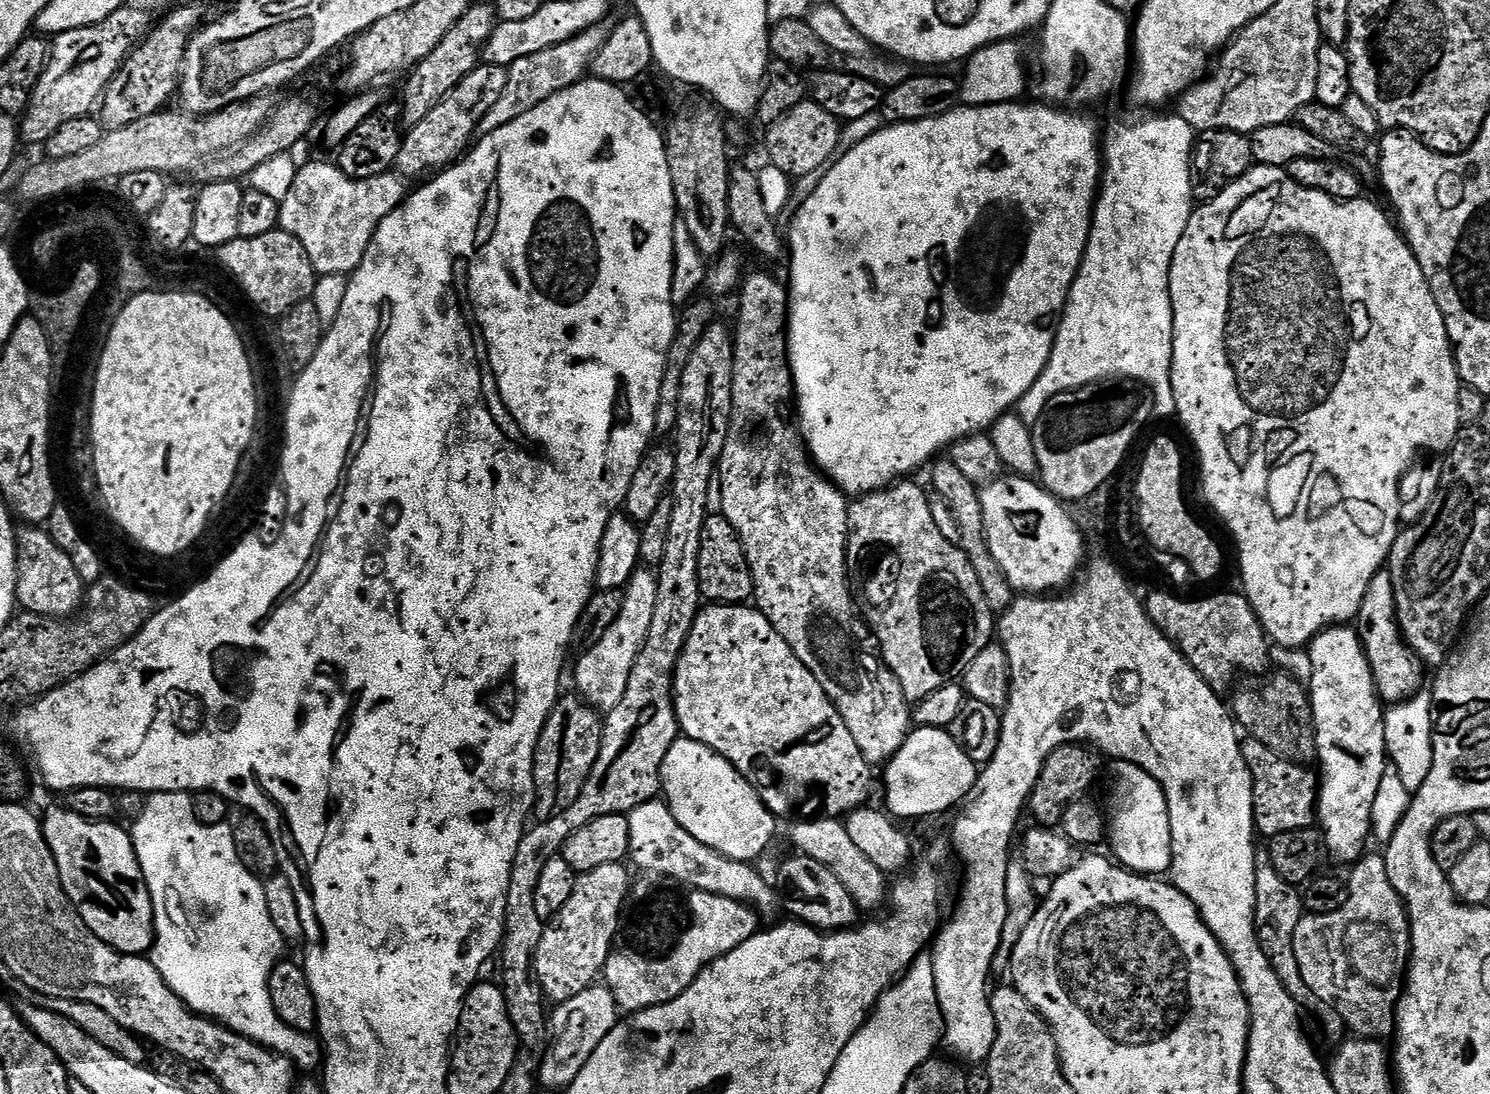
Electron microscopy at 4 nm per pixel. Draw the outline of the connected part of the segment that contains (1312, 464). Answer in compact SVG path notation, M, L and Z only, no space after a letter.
M1265 164L1248 169L1242 178L1238 178L1230 186L1220 189L1211 197L1209 204L1204 204L1193 211L1190 222L1186 226L1186 234L1182 234L1182 242L1178 242L1178 250L1174 250L1174 258L1170 266L1170 298L1172 299L1172 389L1176 403L1176 416L1184 423L1196 452L1200 455L1200 476L1204 479L1204 496L1208 504L1224 519L1226 527L1232 531L1236 539L1236 548L1240 551L1240 576L1244 579L1243 595L1248 597L1254 614L1264 627L1264 635L1273 645L1281 648L1303 649L1326 628L1344 626L1355 621L1360 613L1362 602L1366 598L1366 590L1370 590L1370 582L1374 574L1378 574L1389 563L1392 547L1396 537L1402 531L1400 523L1400 479L1408 473L1416 456L1423 448L1432 452L1443 453L1456 443L1460 430L1459 392L1462 381L1456 369L1456 356L1452 353L1452 343L1446 330L1446 322L1442 318L1442 310L1438 310L1438 302L1434 302L1434 294L1422 274L1422 266L1417 262L1412 248L1404 239L1399 227L1379 208L1371 204L1368 198L1359 200L1335 200L1318 190L1310 190L1306 186L1298 186L1294 178L1290 178L1282 168L1271 168Z

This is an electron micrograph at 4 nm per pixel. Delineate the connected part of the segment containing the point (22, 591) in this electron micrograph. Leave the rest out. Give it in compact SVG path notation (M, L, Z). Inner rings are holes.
M24 526L17 531L16 599L24 612L57 618L71 617L85 603L85 581L80 579L78 570L74 570L74 562L70 562L66 550L62 550L43 527Z

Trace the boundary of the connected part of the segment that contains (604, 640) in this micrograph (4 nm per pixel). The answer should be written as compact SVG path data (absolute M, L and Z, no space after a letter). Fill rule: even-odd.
M638 570L629 578L623 593L622 610L614 626L610 626L610 630L606 630L600 641L589 652L583 653L576 664L575 691L585 704L589 704L601 714L612 712L614 706L622 702L622 694L626 694L626 682L630 682L630 670L634 670L634 662L646 642L646 634L650 634L654 606L658 606L656 572Z

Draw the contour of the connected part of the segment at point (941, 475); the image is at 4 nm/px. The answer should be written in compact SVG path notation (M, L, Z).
M950 458L937 459L931 468L932 484L936 487L935 495L948 503L948 509L951 510L958 522L960 549L970 558L970 562L974 566L974 574L978 574L978 582L982 582L982 594L986 594L986 602L990 606L990 610L993 614L1007 612L1014 599L1014 589L1002 574L998 562L994 562L988 549L984 533L984 519L982 518L980 488L974 482L970 482L970 478L966 478L966 474L962 474L962 470L958 470L958 466L954 466L954 462Z

